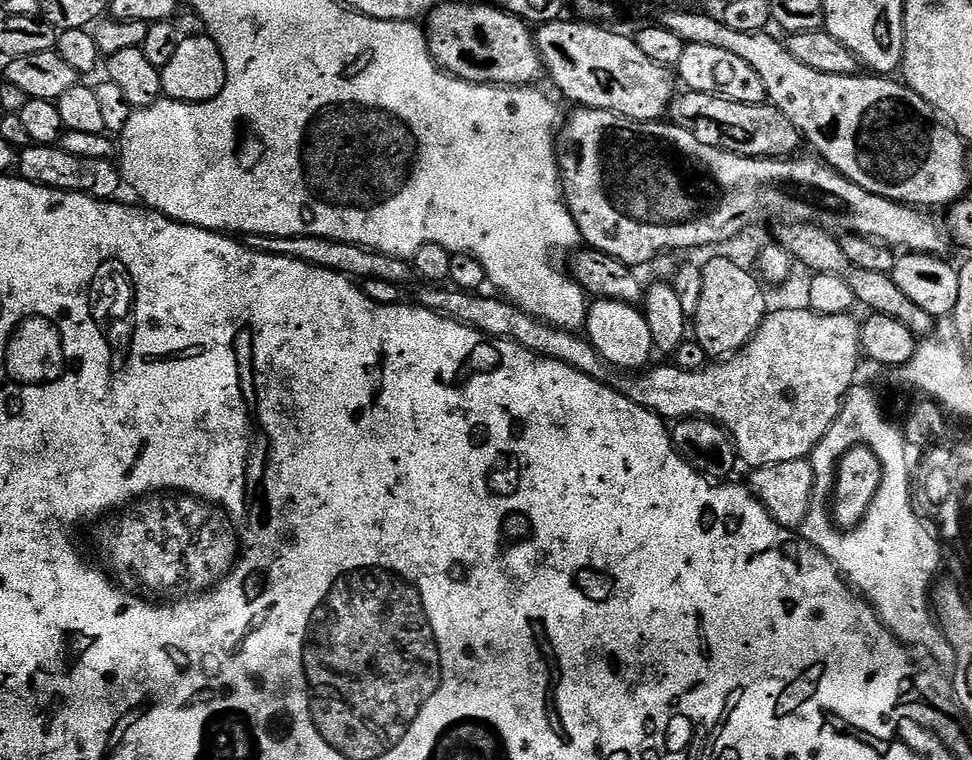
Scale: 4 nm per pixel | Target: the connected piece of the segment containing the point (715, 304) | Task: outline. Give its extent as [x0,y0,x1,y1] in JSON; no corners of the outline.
[694,256,770,358]

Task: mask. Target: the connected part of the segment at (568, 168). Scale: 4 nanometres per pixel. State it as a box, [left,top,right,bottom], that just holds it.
[558,107,950,266]

